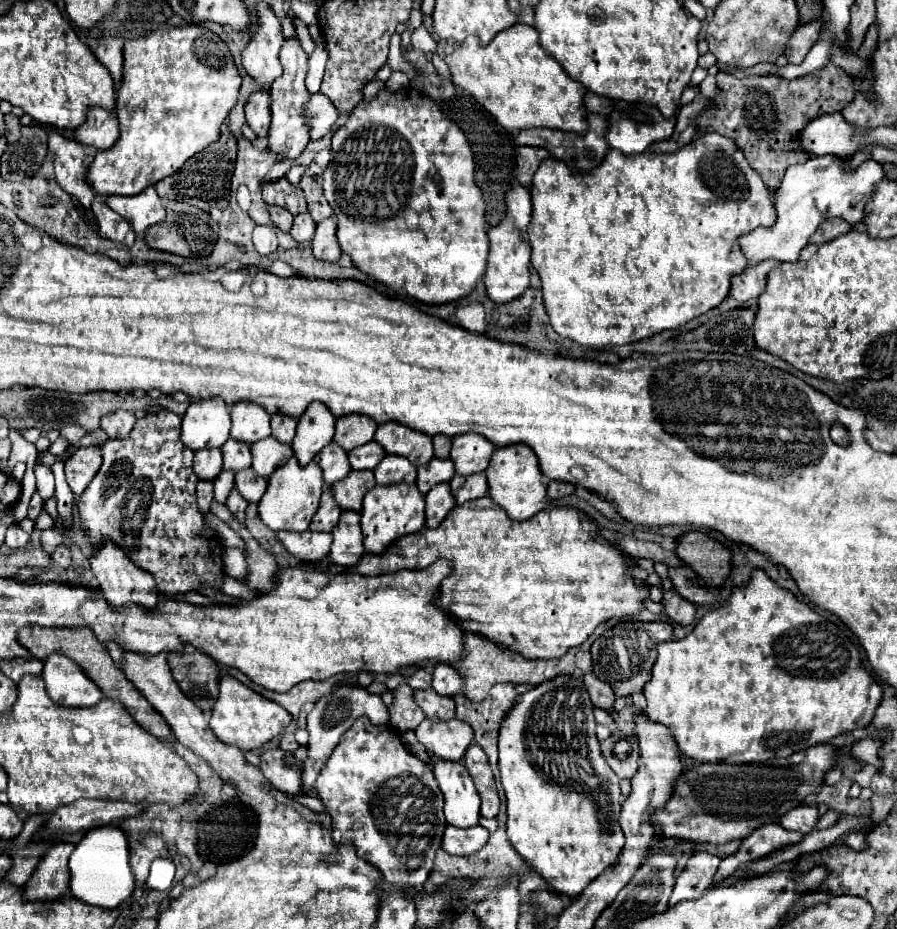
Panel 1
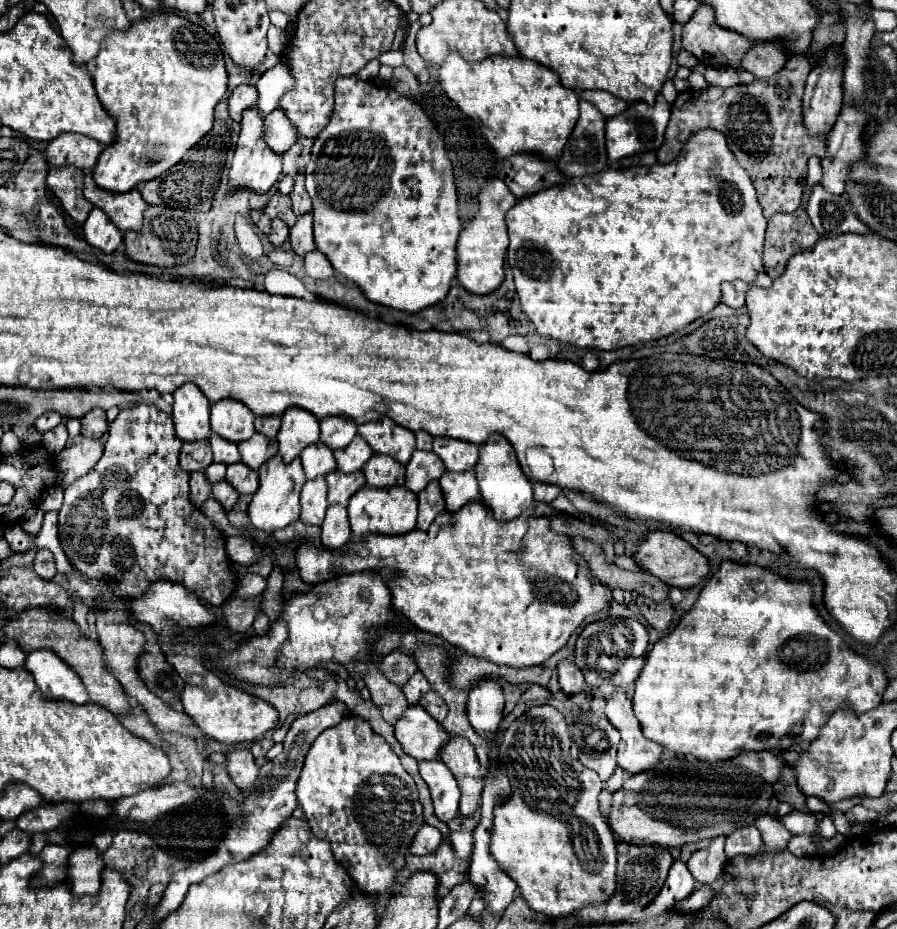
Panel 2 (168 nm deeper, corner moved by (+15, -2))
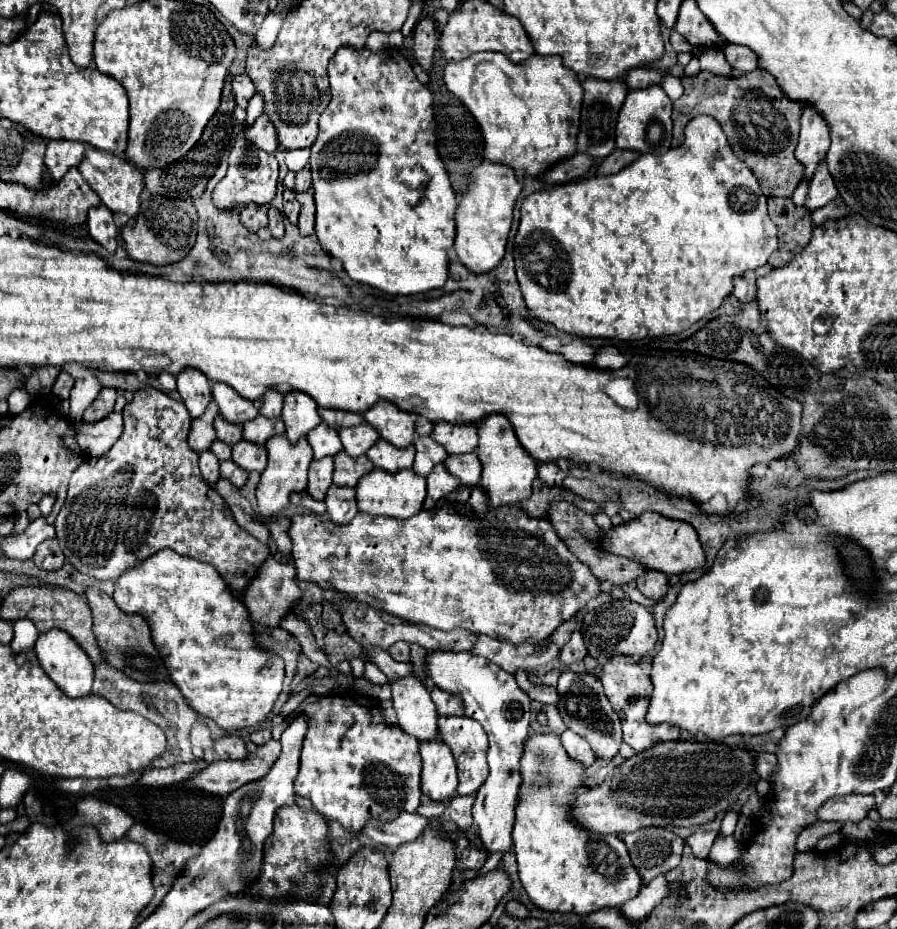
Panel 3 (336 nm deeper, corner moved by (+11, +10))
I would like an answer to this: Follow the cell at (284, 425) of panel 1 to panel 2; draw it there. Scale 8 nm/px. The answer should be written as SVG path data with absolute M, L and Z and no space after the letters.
M256 417L256 431L262 433L262 435L268 435L268 437L276 437L280 429L280 419L278 417L272 417L272 419L260 419Z

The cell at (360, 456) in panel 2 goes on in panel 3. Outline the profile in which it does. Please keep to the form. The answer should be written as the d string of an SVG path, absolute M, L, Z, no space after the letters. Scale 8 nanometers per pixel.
M366 421L360 427L350 427L340 431L340 441L344 445L344 451L350 457L360 457L364 455L376 441L380 439L380 435L376 433L374 427L370 427Z

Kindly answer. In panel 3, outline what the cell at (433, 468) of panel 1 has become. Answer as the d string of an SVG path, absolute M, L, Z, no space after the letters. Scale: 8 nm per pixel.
M416 437L414 447L416 447L416 459L412 469L422 477L426 477L432 471L432 467L436 467L448 457L446 449L438 445L432 437Z

